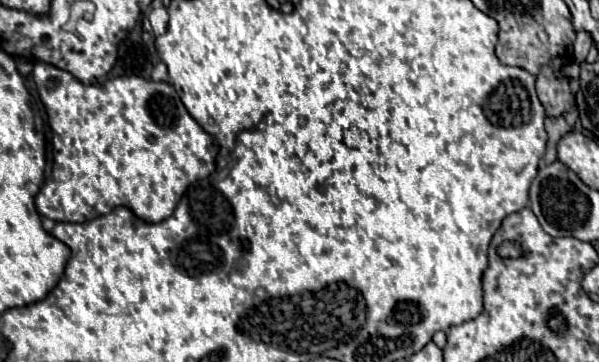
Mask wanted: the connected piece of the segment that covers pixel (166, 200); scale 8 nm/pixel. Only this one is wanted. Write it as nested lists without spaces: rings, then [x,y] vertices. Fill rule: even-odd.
[[[41,61],[33,67],[33,79],[53,131],[55,161],[51,177],[35,197],[37,211],[43,217],[83,223],[89,221],[91,215],[105,215],[115,207],[127,207],[139,219],[159,223],[173,213],[181,195],[193,181],[213,175],[217,145],[213,143],[213,137],[187,113],[177,91],[173,91],[169,83],[155,83],[151,79],[131,75],[107,79],[97,85],[83,85],[71,73]]]

